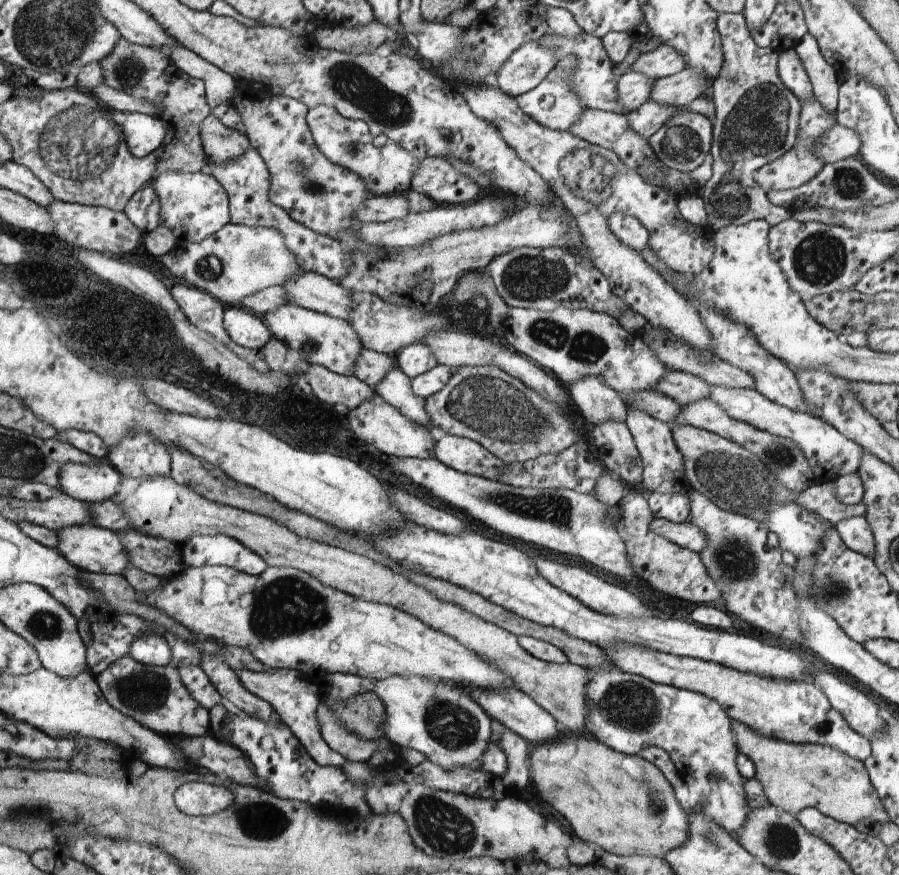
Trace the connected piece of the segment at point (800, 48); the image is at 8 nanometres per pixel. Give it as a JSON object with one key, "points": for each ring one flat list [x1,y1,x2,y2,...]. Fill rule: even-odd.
{"points":[[807,32,794,50,808,74,814,97,826,112,837,113,840,72,825,61,811,33]]}

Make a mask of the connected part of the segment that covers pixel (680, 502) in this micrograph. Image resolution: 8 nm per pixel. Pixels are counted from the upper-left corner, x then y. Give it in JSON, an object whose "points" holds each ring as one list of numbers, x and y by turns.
{"points":[[649,493,648,495,647,502,656,519,667,519,674,523,690,521,691,502,688,495,681,493]]}

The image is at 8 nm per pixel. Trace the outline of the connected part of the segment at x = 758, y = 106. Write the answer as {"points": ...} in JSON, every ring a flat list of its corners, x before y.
{"points":[[721,13,718,16,717,30,721,39,721,46,723,47,723,66,719,76,715,78,712,84,712,90,709,92,713,98,713,104,715,105,715,118,714,118,714,143,711,147,710,156,712,162,712,177,708,180,700,193,701,198,704,200,704,207,706,208,707,216,707,228,711,228,714,232,717,232,720,228,725,228,731,225,744,225,751,223,754,219,768,220,772,226,778,226,780,222,792,218,792,214,786,211,784,208,776,208,768,197,768,190,760,188,759,182,755,180,755,173,763,168,770,160,777,160,780,156,783,156,788,150,794,146,797,136,797,128,799,115,801,112,801,102,799,99,789,91,789,89,781,82,778,72,778,54,772,51,769,47,758,47,752,39,749,27,746,25,745,17,742,13]]}

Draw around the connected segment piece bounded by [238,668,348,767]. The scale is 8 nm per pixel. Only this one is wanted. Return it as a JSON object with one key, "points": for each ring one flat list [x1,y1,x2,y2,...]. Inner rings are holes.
{"points":[[268,668,263,672,253,672,245,669,238,676,246,690,250,690,252,694,256,694,259,698,266,700,274,708,280,720,290,728,294,736,298,738,298,741,307,749,310,756,314,758,316,764,323,766,346,766,348,761,338,752,332,750,322,739,316,717,318,706,320,706,322,701,318,694,319,686,312,684,298,670,290,670,290,668]]}

